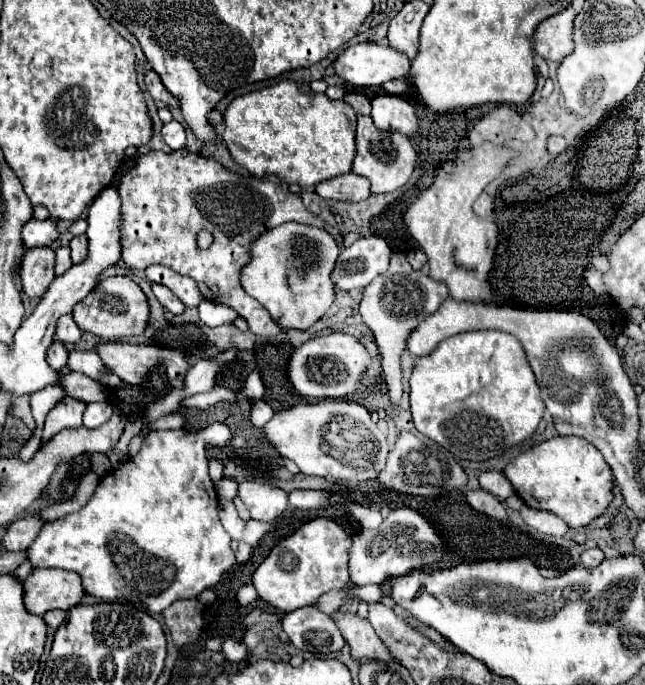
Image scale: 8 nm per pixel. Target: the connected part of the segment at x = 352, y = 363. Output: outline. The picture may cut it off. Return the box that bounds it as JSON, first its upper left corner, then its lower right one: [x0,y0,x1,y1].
[287,333,369,399]

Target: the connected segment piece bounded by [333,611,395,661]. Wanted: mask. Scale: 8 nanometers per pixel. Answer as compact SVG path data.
M335 613L335 623L339 623L339 629L343 631L345 641L351 647L351 655L355 659L387 659L395 661L391 655L387 655L387 649L383 643L379 643L377 637L369 637L369 621L367 619L355 619L353 613Z

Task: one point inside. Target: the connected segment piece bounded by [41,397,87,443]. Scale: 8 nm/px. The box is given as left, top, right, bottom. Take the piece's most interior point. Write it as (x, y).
(67, 415)

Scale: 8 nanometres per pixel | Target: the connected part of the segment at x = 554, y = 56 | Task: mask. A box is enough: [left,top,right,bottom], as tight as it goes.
[533,7,575,63]

